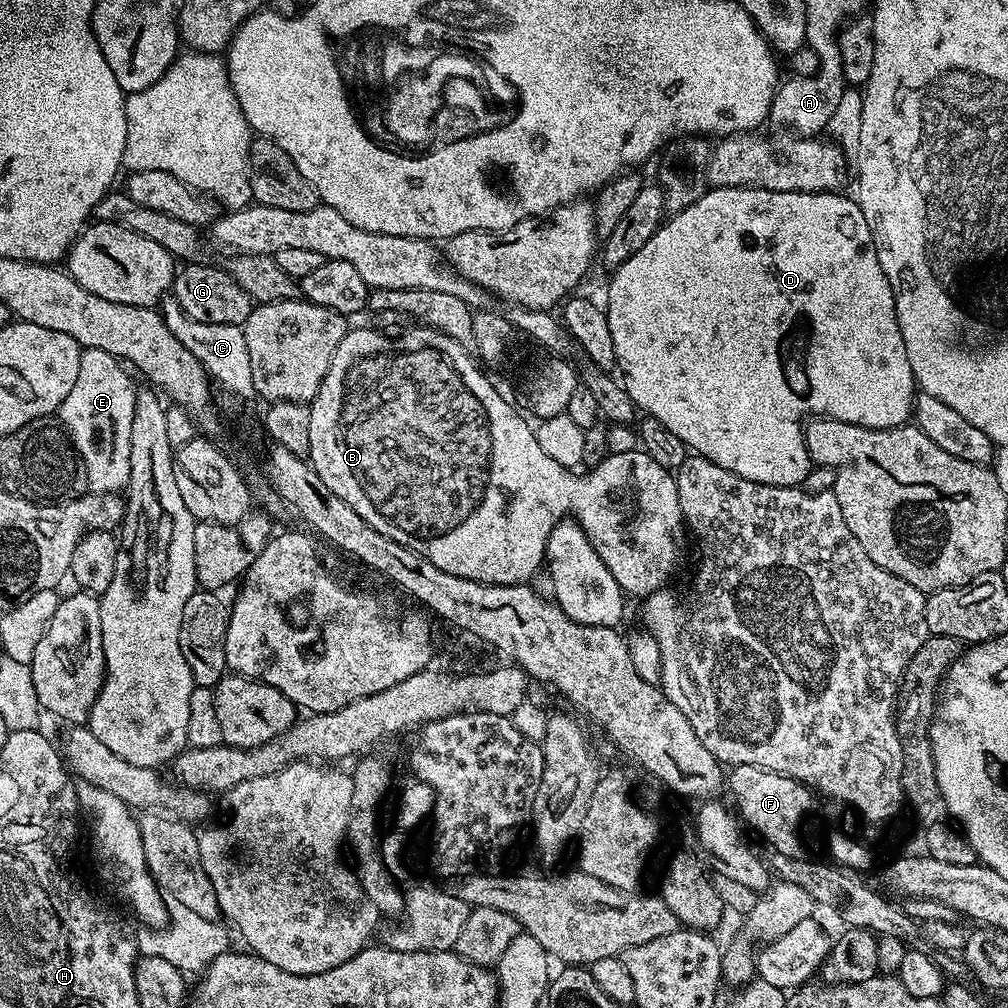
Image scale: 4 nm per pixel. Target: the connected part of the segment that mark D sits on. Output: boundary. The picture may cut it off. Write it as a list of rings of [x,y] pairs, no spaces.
[[[712,188],[705,191],[694,206],[686,206],[686,210],[669,215],[646,246],[611,273],[606,311],[610,335],[614,338],[616,368],[622,377],[624,391],[633,404],[647,415],[658,418],[670,434],[676,435],[685,449],[750,482],[773,484],[779,488],[791,488],[801,483],[802,421],[805,418],[827,418],[863,428],[899,428],[909,423],[914,412],[918,385],[910,370],[910,358],[906,358],[902,330],[898,330],[892,287],[886,274],[882,274],[872,231],[866,226],[859,204],[855,199],[848,197],[847,200],[840,195],[844,194]]]

